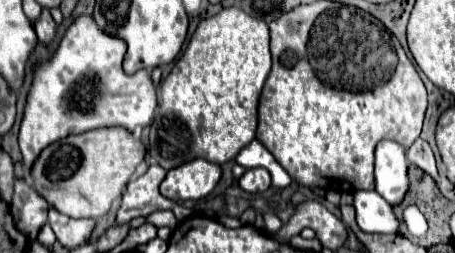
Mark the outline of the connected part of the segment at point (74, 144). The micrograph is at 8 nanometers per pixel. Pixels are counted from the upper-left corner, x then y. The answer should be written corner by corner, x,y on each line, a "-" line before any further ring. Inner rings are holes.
94,129
66,137
48,145
32,167
32,181
38,193
60,213
74,219
104,217
112,201
122,195
140,161
146,157
146,147
128,129

